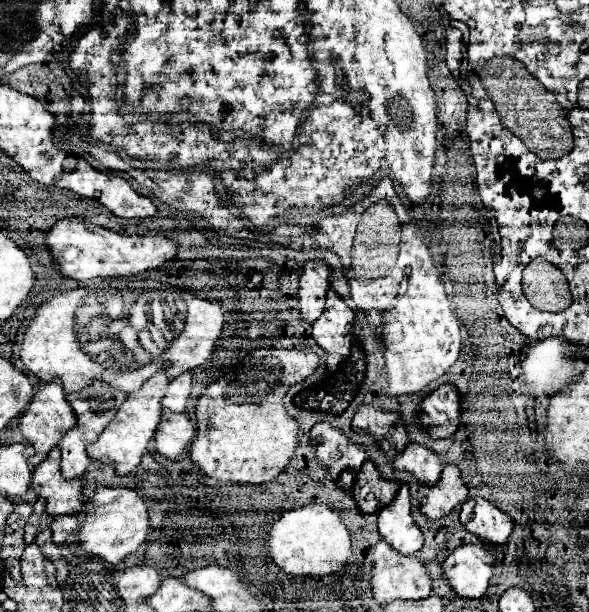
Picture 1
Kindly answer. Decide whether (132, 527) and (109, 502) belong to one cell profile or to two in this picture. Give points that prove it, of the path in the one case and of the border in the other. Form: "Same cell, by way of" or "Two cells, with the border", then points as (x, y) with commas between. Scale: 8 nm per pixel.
Same cell, by way of (123, 510)

